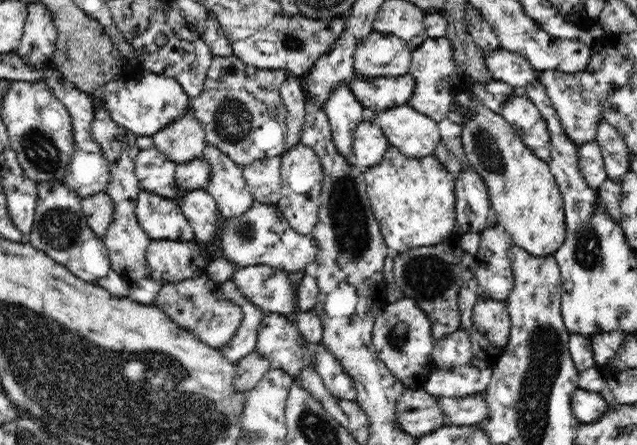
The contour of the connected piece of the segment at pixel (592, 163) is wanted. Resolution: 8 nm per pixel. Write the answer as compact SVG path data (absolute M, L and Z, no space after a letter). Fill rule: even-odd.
M596 140L582 144L578 151L578 167L585 182L590 188L597 190L606 180L605 161Z

